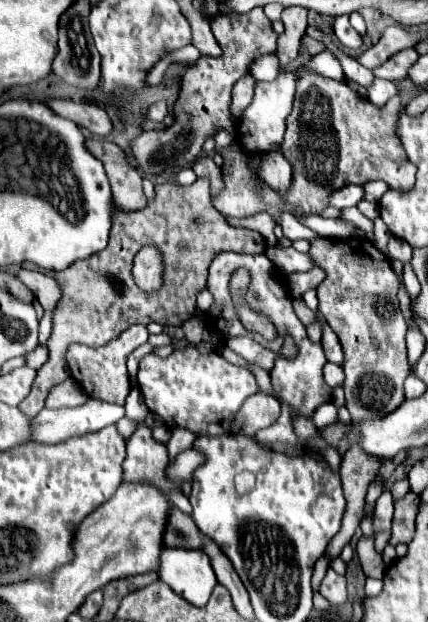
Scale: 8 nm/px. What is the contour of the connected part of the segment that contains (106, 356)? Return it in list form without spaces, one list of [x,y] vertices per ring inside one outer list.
[[[131,325],[127,331],[123,331],[119,335],[119,339],[111,341],[107,347],[99,347],[99,349],[91,349],[87,345],[69,345],[65,359],[71,371],[71,377],[83,385],[83,389],[87,391],[87,395],[91,399],[99,399],[99,401],[107,401],[107,403],[117,403],[117,405],[125,405],[125,399],[129,395],[129,375],[127,375],[127,355],[131,351],[135,351],[139,345],[143,345],[147,341],[147,329],[143,325]]]

